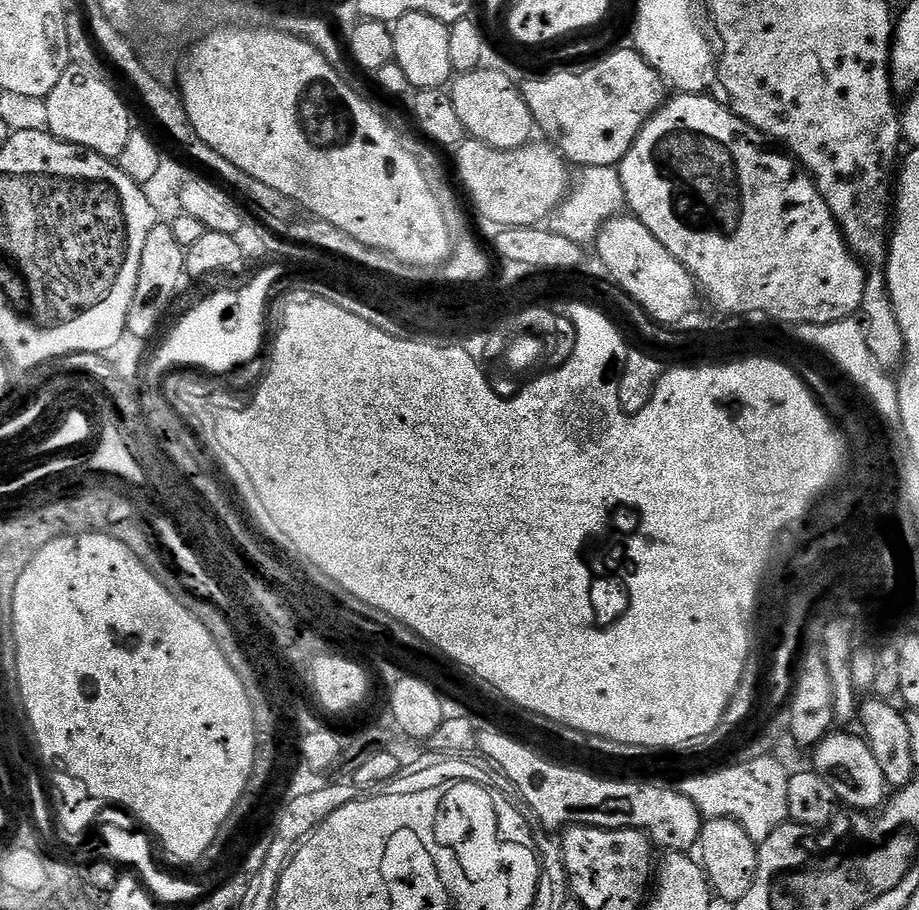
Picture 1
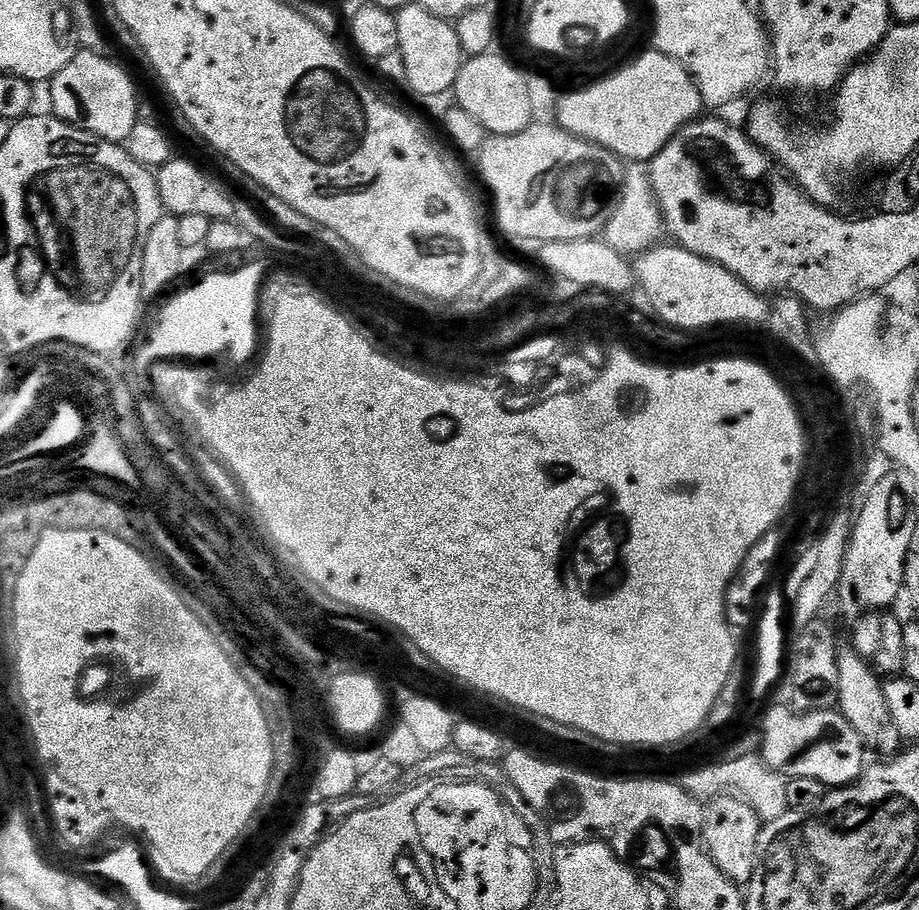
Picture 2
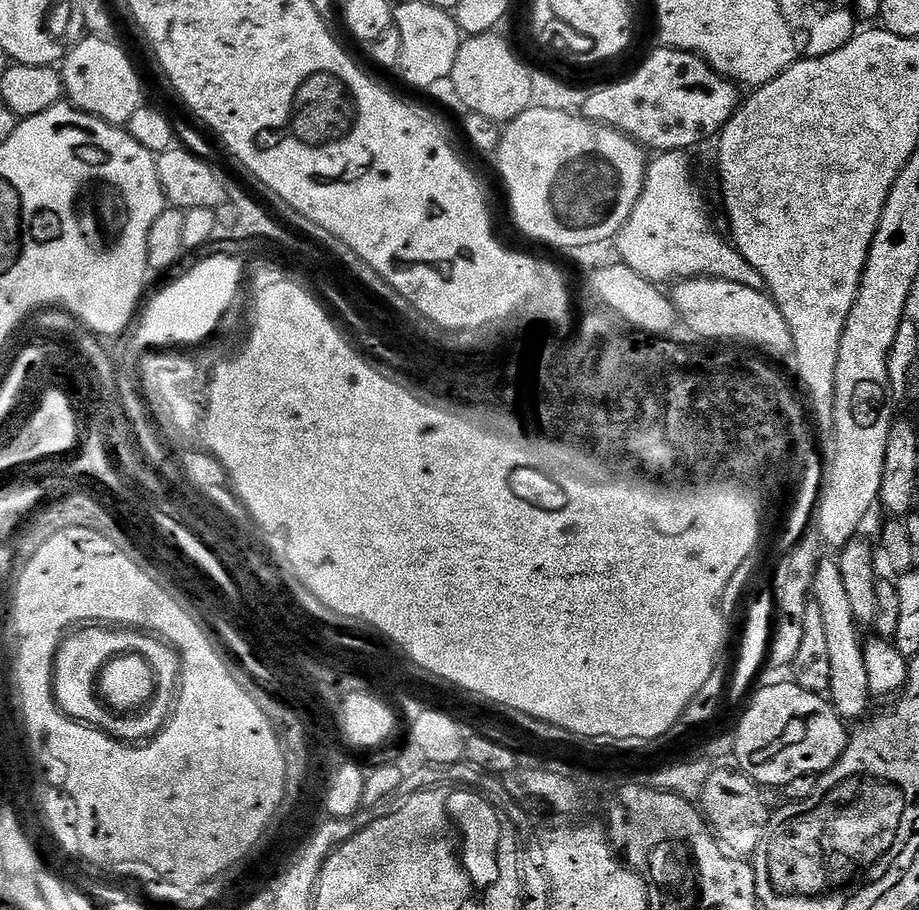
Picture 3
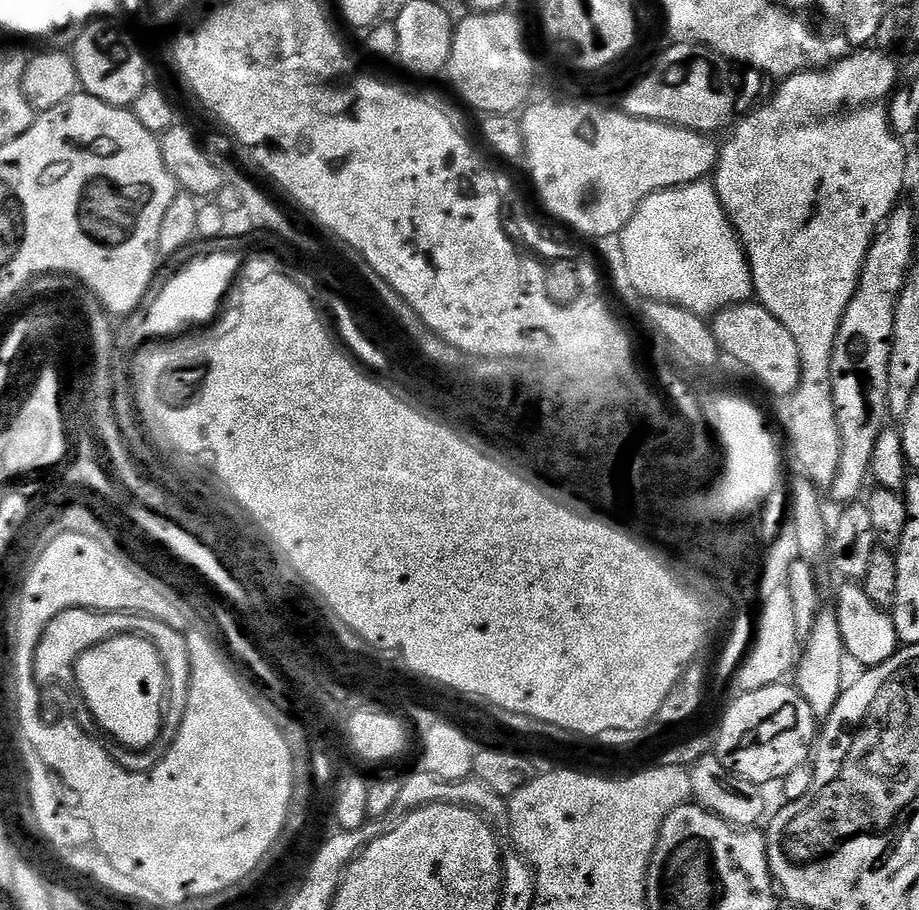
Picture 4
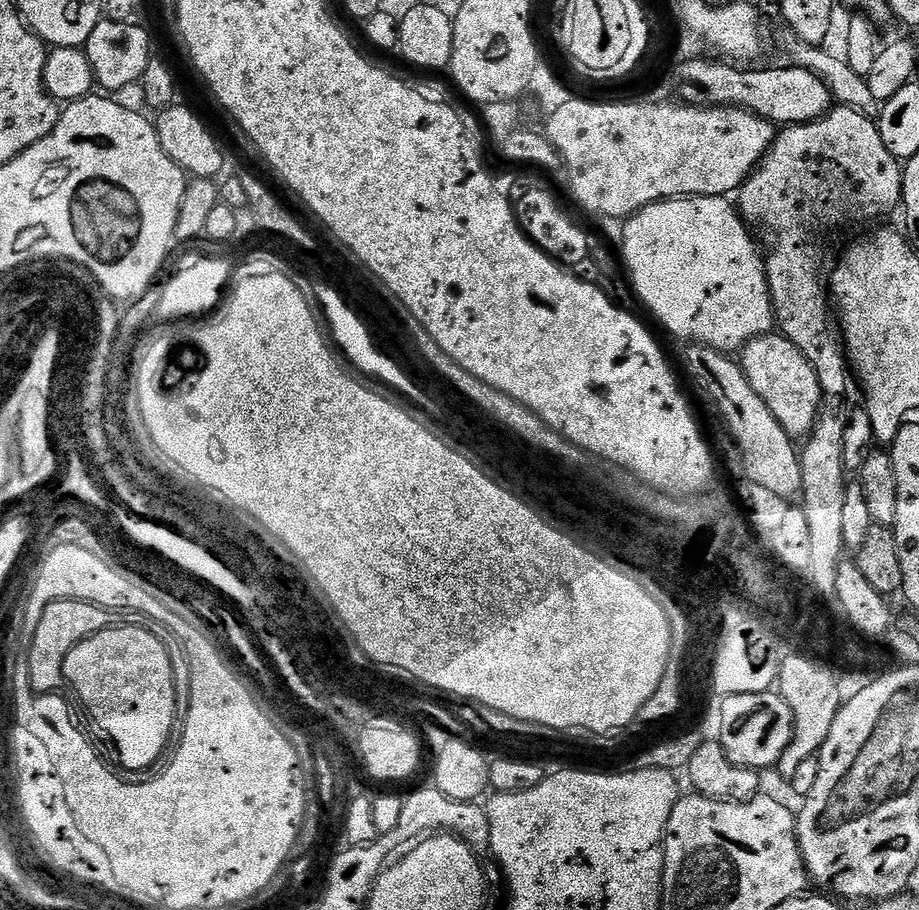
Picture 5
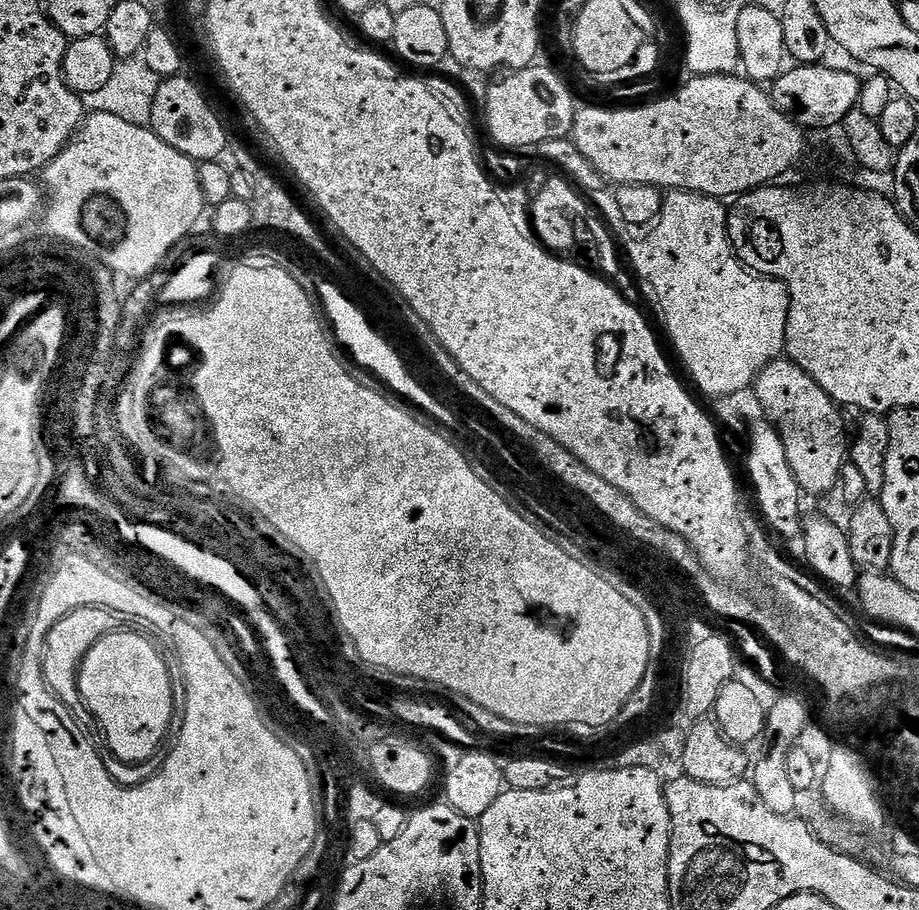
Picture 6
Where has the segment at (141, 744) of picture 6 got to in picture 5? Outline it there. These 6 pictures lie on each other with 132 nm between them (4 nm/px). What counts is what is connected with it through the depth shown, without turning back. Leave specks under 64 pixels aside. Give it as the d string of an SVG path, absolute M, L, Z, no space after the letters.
M120 628L113 632L96 632L86 638L84 648L76 648L76 652L68 656L68 665L64 667L64 680L76 680L80 696L92 704L87 713L90 720L104 728L120 755L121 766L132 772L150 767L163 754L176 720L176 676L172 673L172 656L160 638L146 628L140 632L124 632Z

